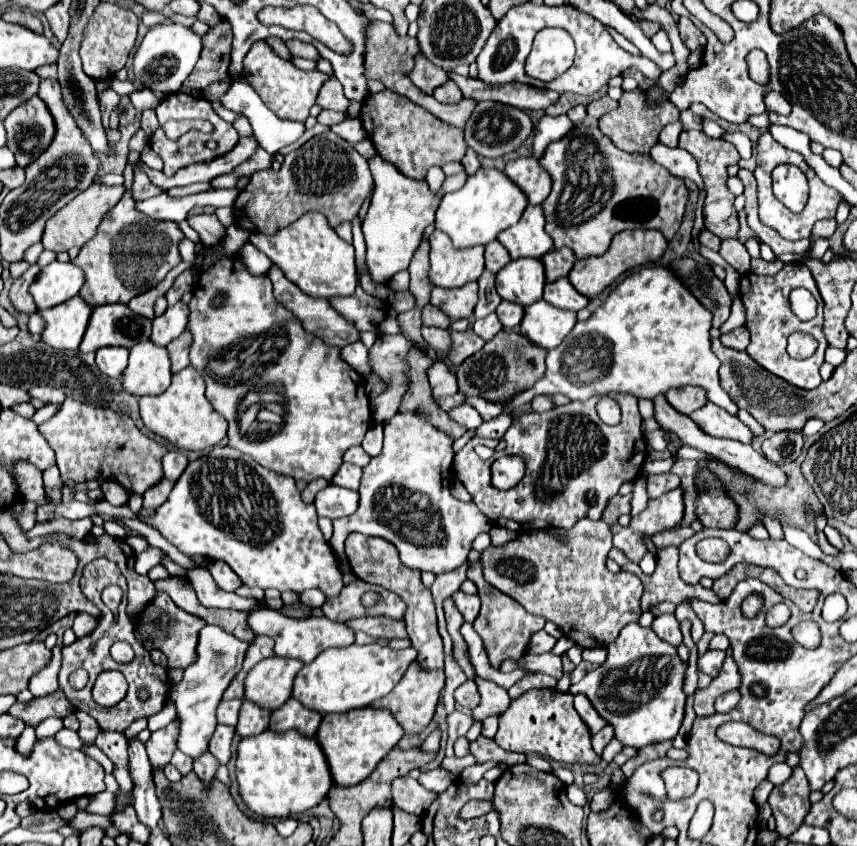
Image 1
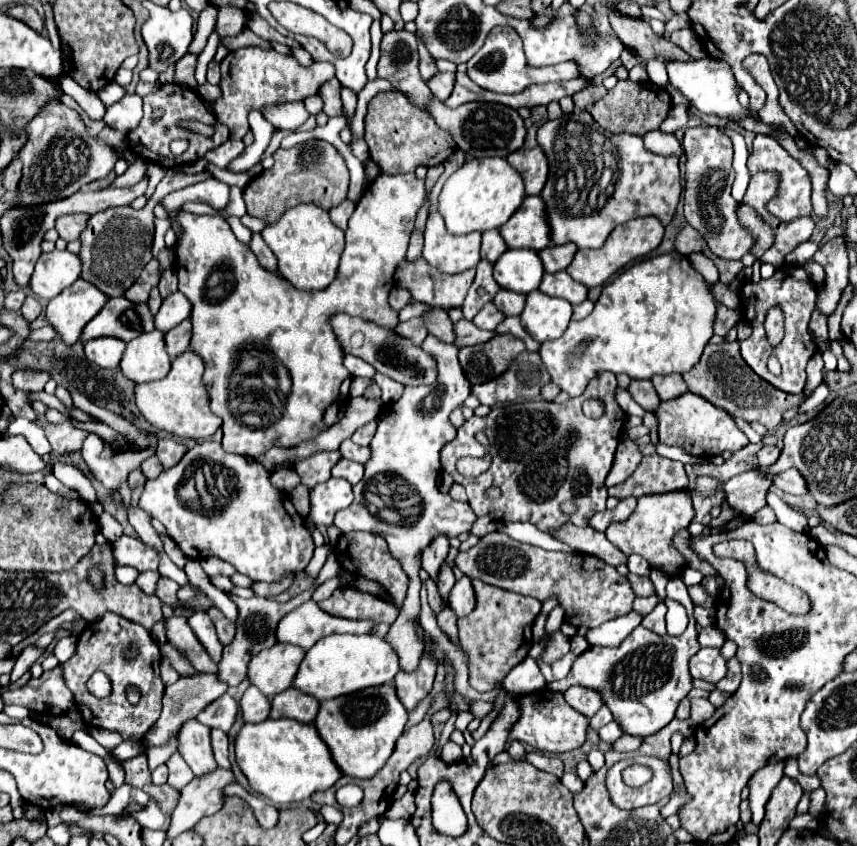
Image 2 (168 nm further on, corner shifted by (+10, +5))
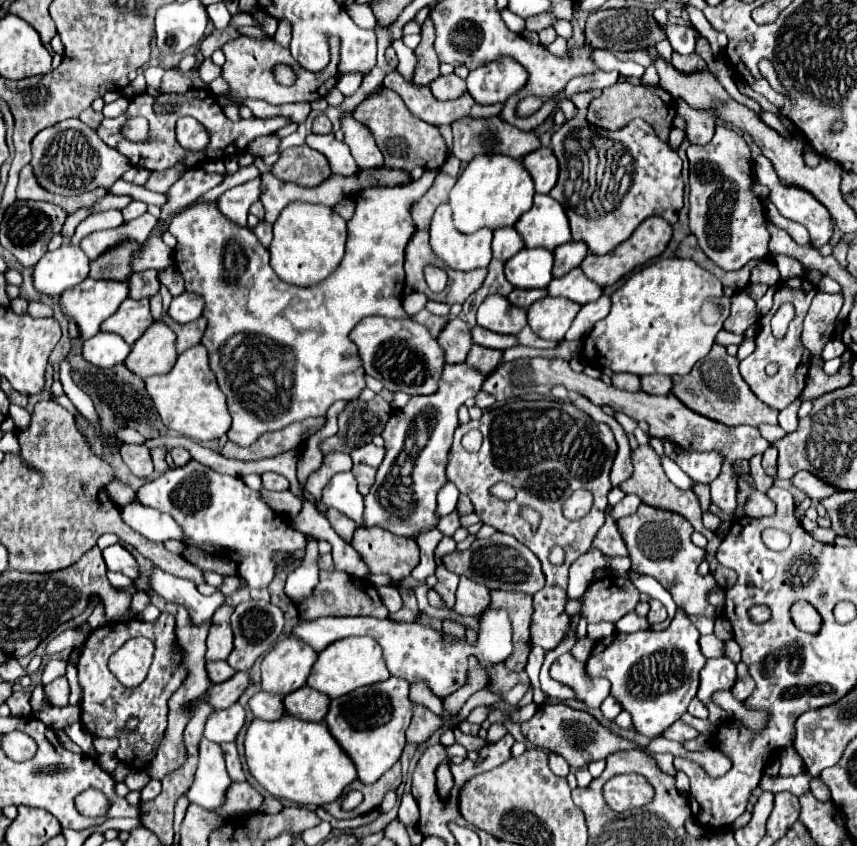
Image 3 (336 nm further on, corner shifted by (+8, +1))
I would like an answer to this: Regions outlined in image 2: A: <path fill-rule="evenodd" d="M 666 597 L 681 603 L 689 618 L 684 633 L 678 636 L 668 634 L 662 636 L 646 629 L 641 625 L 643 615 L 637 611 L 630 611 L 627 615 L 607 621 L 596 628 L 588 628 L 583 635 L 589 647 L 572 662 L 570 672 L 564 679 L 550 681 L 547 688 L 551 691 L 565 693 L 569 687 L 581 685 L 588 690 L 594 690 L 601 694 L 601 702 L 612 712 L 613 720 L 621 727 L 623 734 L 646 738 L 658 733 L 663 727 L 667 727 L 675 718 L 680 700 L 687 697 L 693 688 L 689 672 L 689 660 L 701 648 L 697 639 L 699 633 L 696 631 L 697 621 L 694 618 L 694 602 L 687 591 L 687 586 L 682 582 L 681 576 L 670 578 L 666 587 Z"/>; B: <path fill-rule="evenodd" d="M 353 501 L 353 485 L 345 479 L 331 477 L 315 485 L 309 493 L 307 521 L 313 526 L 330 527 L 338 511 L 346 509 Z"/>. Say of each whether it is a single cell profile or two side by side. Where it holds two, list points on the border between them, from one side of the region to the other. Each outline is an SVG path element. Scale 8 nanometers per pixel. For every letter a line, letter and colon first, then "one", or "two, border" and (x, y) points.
A: two, border (640, 624), (616, 646), (589, 646)
B: one

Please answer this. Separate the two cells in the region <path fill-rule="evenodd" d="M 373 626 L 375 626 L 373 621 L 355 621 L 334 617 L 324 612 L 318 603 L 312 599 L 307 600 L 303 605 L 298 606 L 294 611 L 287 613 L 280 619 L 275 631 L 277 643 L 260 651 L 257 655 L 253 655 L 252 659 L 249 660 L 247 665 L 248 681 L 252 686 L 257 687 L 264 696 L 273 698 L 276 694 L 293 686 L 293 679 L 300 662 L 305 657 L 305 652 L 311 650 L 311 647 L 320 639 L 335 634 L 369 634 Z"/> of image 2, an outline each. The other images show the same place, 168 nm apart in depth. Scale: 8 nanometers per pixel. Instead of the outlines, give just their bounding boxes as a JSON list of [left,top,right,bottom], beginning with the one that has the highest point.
[[275,599,373,652],[247,642,305,698]]

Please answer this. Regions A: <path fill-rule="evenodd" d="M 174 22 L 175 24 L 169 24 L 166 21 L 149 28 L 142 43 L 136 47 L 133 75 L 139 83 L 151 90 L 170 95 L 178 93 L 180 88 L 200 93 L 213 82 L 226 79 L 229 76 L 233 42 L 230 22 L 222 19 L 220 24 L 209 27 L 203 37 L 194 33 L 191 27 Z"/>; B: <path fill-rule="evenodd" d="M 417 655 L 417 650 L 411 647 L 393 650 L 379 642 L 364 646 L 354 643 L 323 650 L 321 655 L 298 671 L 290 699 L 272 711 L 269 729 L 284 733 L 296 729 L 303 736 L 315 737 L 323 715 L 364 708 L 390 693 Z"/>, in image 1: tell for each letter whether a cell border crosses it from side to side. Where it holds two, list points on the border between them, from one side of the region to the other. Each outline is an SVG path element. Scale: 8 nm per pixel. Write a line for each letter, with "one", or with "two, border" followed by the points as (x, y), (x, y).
A: two, border (202, 37), (202, 47), (197, 62), (184, 81), (183, 87)
B: two, border (291, 697), (293, 696), (302, 704), (322, 715)

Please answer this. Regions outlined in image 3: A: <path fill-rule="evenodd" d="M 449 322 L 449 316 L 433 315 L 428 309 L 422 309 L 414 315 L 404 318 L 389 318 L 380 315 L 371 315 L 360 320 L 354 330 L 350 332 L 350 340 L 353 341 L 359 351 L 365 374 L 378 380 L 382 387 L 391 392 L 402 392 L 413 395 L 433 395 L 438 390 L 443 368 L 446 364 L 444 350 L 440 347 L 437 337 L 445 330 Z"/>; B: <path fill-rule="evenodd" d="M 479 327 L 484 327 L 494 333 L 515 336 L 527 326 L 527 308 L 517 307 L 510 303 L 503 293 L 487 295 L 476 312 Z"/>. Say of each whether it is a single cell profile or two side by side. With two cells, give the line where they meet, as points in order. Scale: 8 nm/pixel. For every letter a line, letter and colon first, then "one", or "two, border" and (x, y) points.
A: two, border (411, 317), (421, 322), (436, 338)
B: one

